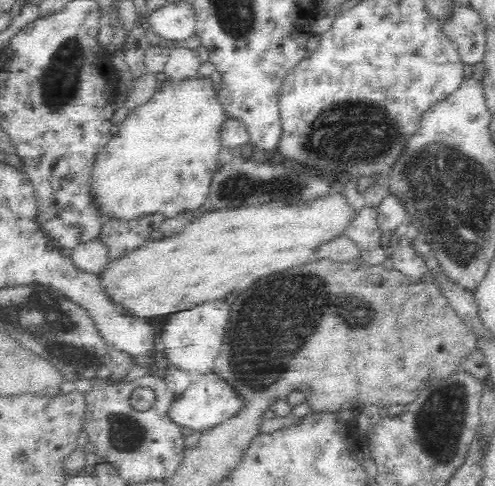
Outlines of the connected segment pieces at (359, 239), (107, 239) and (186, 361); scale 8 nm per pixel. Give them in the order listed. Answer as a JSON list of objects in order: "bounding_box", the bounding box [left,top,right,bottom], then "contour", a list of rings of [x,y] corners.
[{"bounding_box":[344,207,382,253],"contour":[[[364,207],[346,224],[344,234],[350,238],[362,253],[378,249],[381,246],[382,233],[376,226],[376,208]]]},{"bounding_box":[99,214,165,258],"contour":[[[150,214],[127,221],[104,221],[99,240],[109,249],[108,258],[130,254],[150,240],[153,230],[159,230],[165,219],[160,214]]]},{"bounding_box":[157,298,232,376],"contour":[[[222,298],[206,301],[188,310],[167,315],[157,339],[171,366],[184,369],[193,376],[212,372],[213,362],[224,344],[224,334],[226,334],[231,310],[232,305],[228,304],[228,299]]]}]

